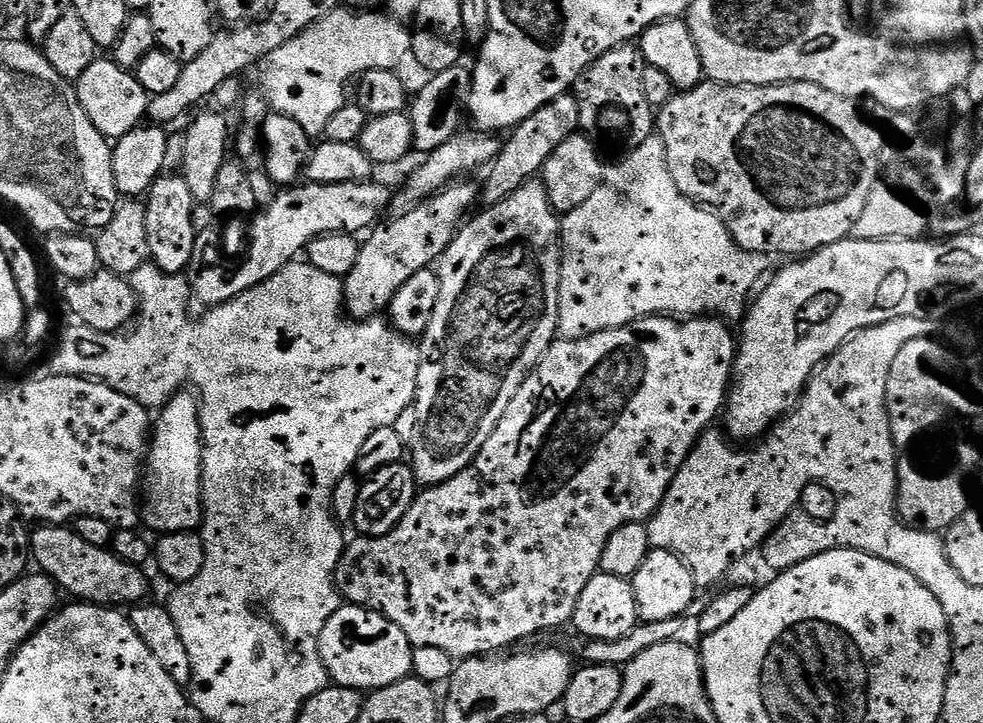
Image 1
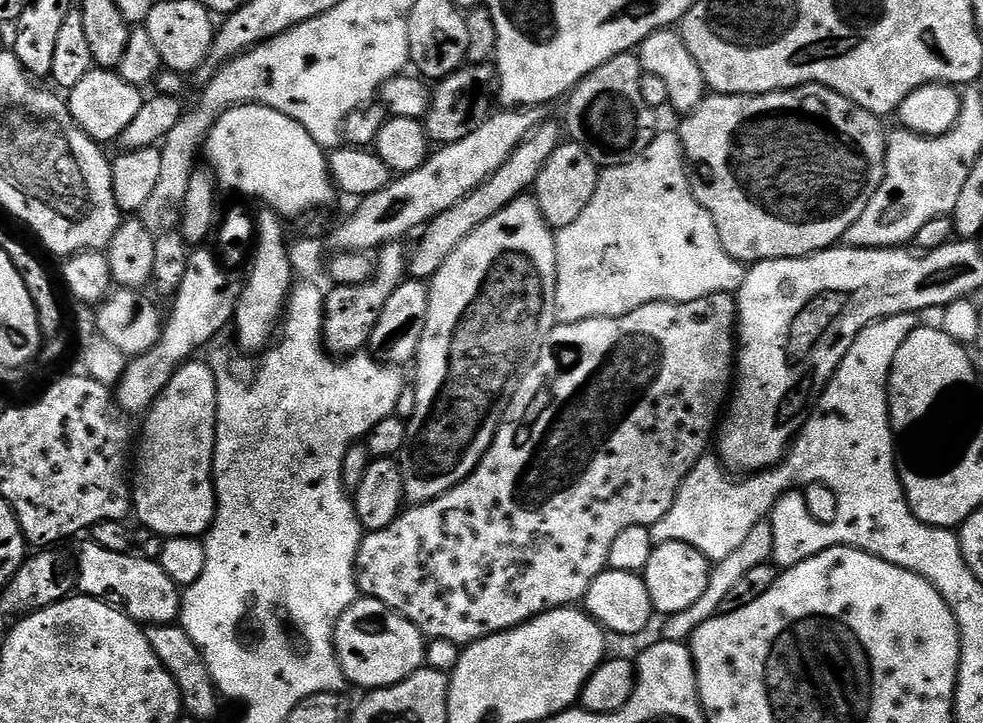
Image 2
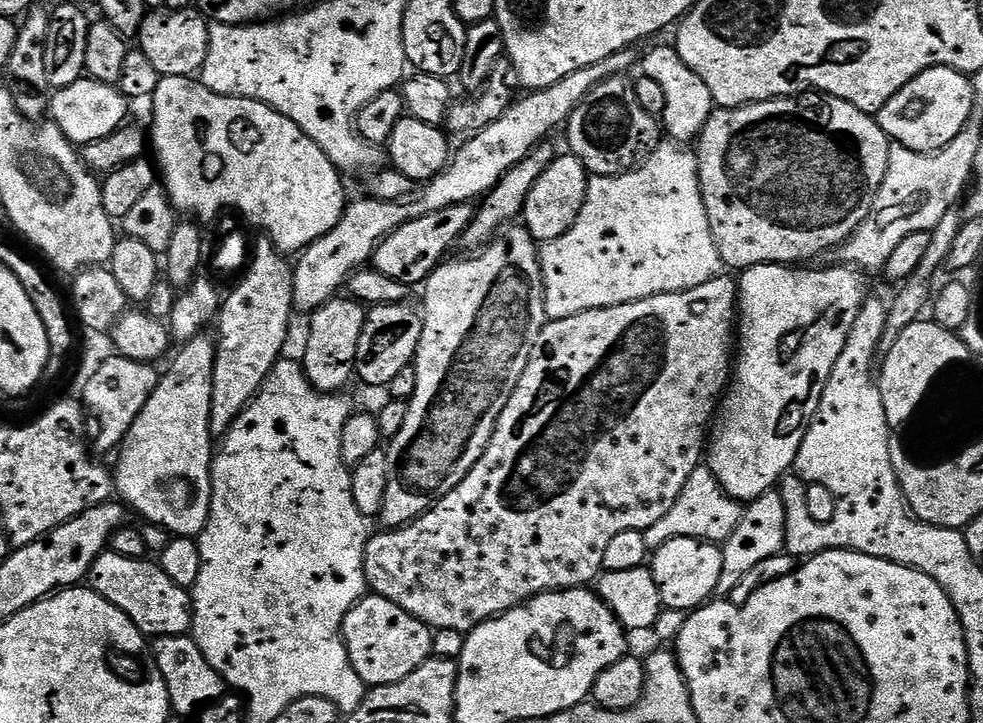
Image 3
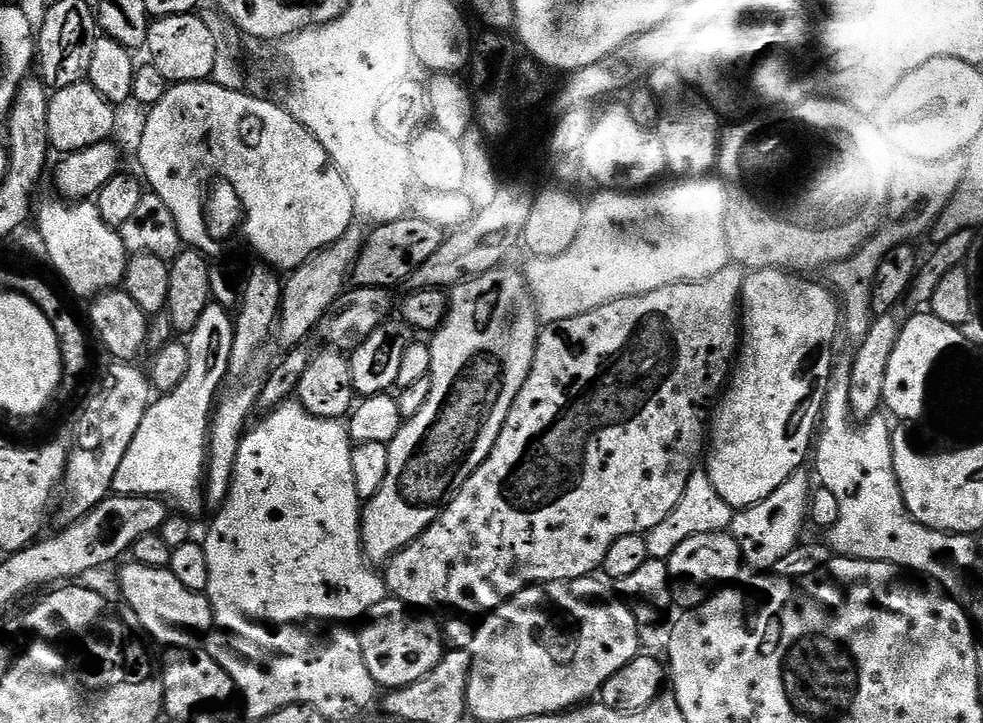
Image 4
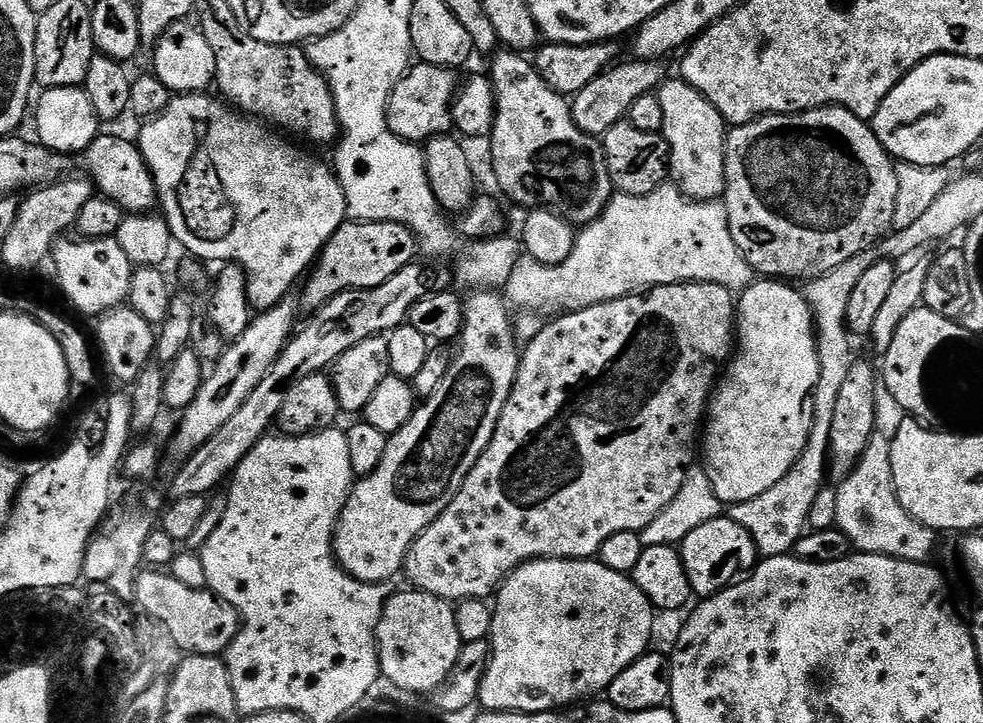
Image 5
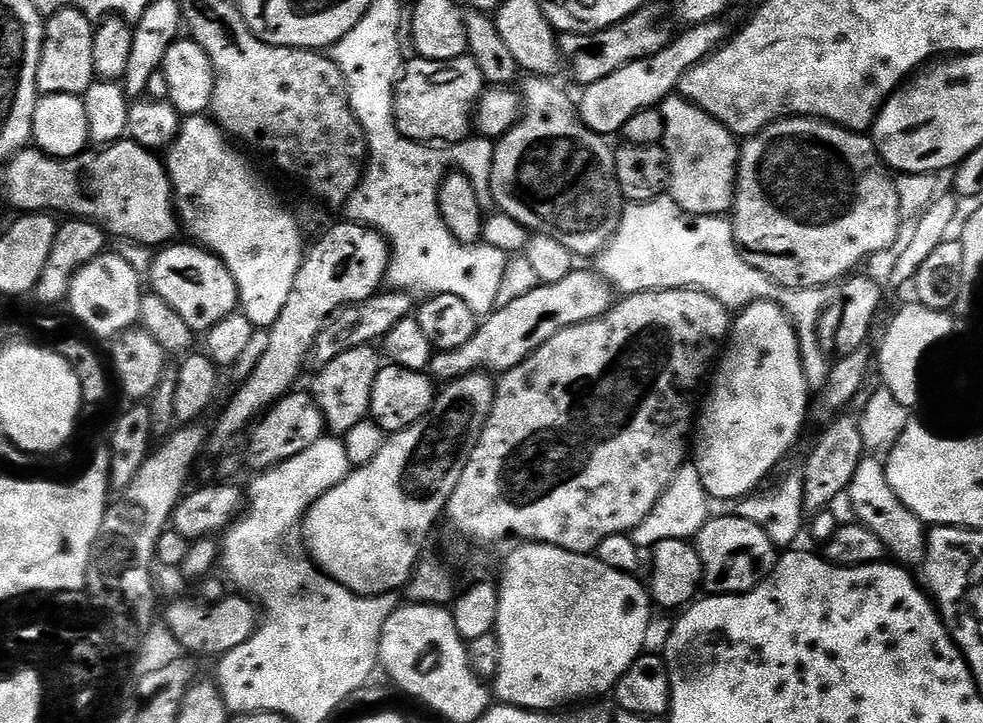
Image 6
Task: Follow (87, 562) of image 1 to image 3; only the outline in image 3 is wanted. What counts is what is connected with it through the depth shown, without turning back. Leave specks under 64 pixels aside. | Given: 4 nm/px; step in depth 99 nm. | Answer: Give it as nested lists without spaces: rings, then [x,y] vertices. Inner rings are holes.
[[[105,550],[94,562],[90,573],[90,587],[99,596],[106,598],[106,602],[118,606],[118,610],[122,610],[122,614],[126,614],[130,622],[134,622],[134,626],[138,626],[138,630],[144,633],[145,637],[189,635],[192,631],[192,597],[189,589],[178,586],[178,582],[171,580],[170,574],[160,569],[159,563],[152,561],[151,564],[150,561],[148,558],[143,560],[122,558],[116,552]]]

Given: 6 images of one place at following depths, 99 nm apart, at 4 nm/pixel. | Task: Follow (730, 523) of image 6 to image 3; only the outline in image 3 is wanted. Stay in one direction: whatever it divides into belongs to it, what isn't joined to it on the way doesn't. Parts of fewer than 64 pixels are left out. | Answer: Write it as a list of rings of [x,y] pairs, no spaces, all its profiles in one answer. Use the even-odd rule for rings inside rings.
[[[694,538],[667,540],[650,556],[654,582],[658,582],[658,594],[665,609],[685,614],[709,603],[716,596],[716,587],[722,575],[724,549],[719,543]]]

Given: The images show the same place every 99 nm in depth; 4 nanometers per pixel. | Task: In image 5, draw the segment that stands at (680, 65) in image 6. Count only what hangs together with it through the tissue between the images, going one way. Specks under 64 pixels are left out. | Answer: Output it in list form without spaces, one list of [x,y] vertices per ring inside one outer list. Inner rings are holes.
[[[635,58],[629,60],[629,64],[617,63],[609,67],[590,86],[575,94],[571,101],[572,116],[575,117],[576,125],[583,132],[588,132],[597,138],[603,137],[605,132],[615,128],[631,113],[632,107],[640,98],[655,93],[664,84],[666,75],[663,67],[665,65],[661,61]]]

